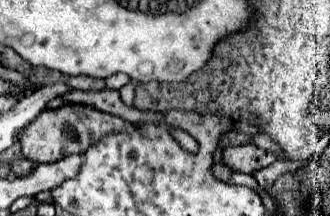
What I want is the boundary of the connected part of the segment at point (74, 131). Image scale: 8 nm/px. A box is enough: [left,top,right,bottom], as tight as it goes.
[20,103,128,163]

